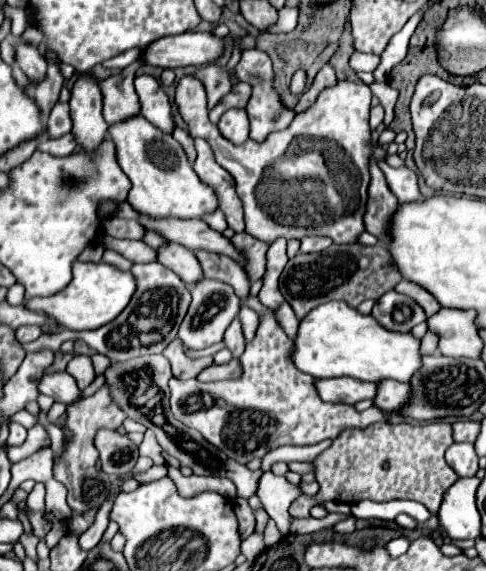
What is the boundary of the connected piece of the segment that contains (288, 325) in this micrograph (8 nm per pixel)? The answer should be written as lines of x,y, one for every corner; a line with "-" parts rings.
284,302
282,308
278,308
276,320
278,320
278,324
284,328
284,332
294,340
296,334
298,334
298,324
300,324
300,322
296,320
296,316
294,316
294,312
292,312
292,308
290,308
288,302

